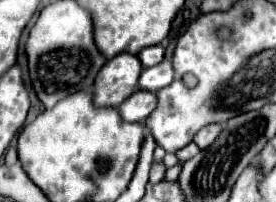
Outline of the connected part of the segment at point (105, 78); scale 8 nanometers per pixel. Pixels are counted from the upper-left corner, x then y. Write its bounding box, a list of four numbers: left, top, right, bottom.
[93,53,141,107]

